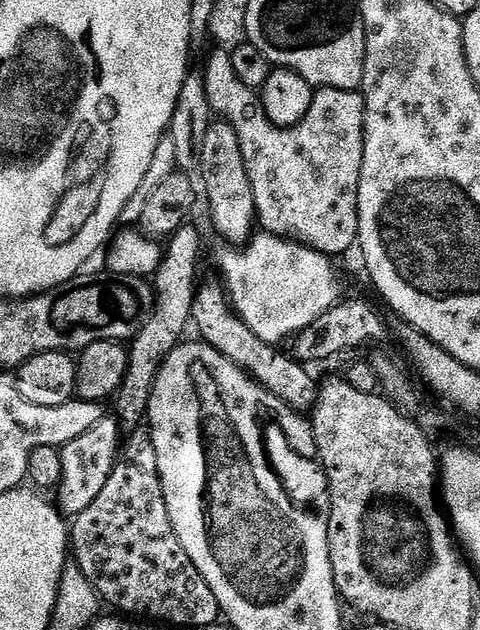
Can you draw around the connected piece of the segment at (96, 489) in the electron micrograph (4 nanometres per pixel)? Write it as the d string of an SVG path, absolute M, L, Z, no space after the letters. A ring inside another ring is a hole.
M105 418L91 430L86 430L86 434L74 438L74 442L60 449L62 478L60 487L54 492L54 503L61 516L79 518L94 503L94 498L98 498L98 494L102 494L102 489L106 487L121 451L122 425L116 418Z

